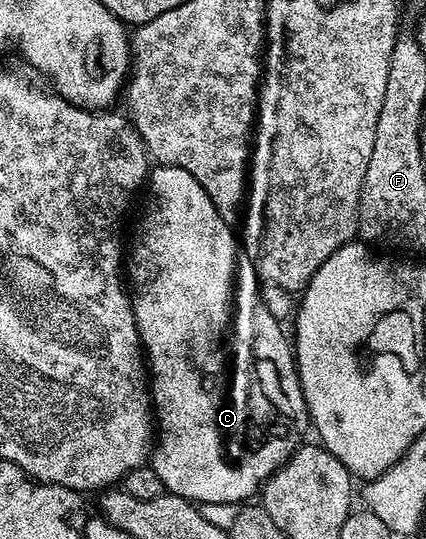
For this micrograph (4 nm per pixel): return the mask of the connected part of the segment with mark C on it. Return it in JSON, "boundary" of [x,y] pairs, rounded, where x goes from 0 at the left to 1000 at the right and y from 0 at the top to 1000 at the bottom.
{"boundary":[[[369,306],[345,330],[350,390],[331,403],[312,432],[312,456],[298,462],[298,536],[312,560],[322,620],[345,664],[350,718],[364,761],[366,811],[354,842],[354,865],[404,920],[430,922],[455,933],[575,933],[606,913],[622,894],[667,863],[669,853],[709,824],[707,794],[721,788],[716,735],[697,699],[692,655],[683,633],[669,627],[662,597],[627,577],[613,553],[608,516],[585,477],[545,421],[505,391],[486,354],[439,317],[399,306]]]}

